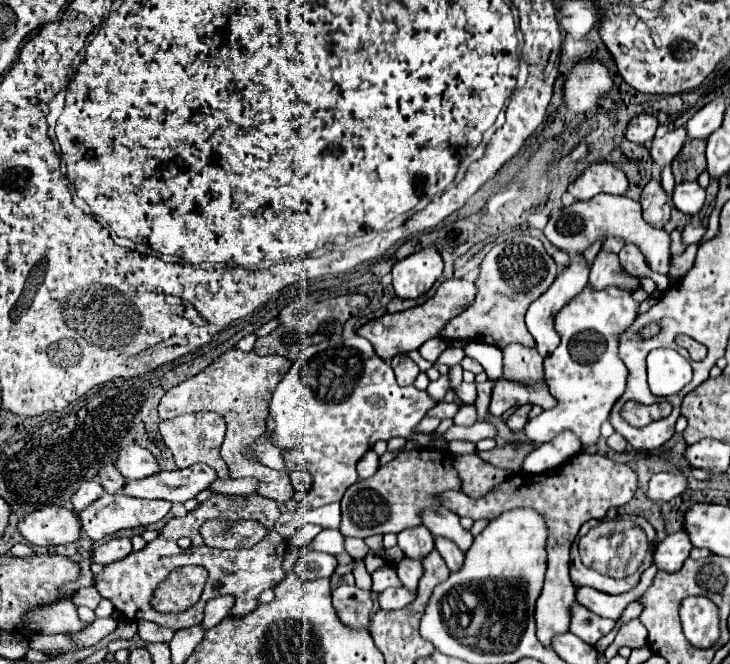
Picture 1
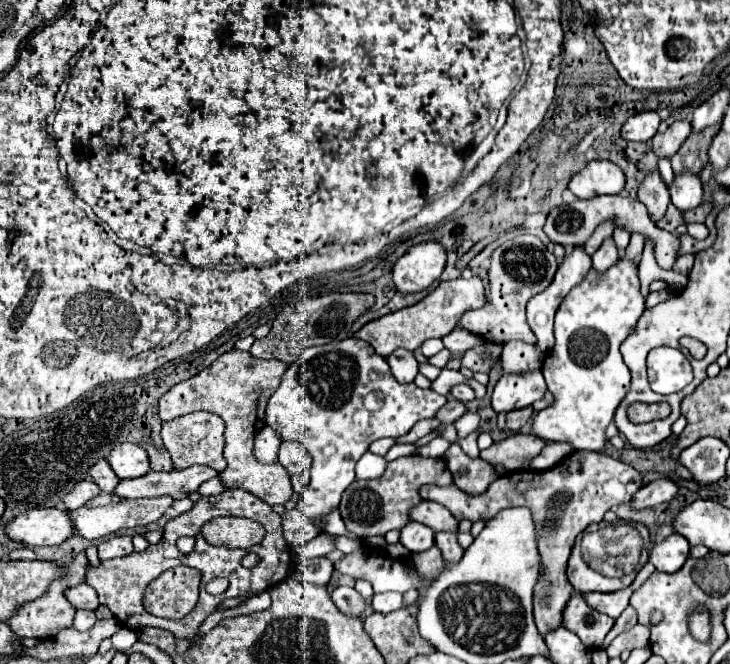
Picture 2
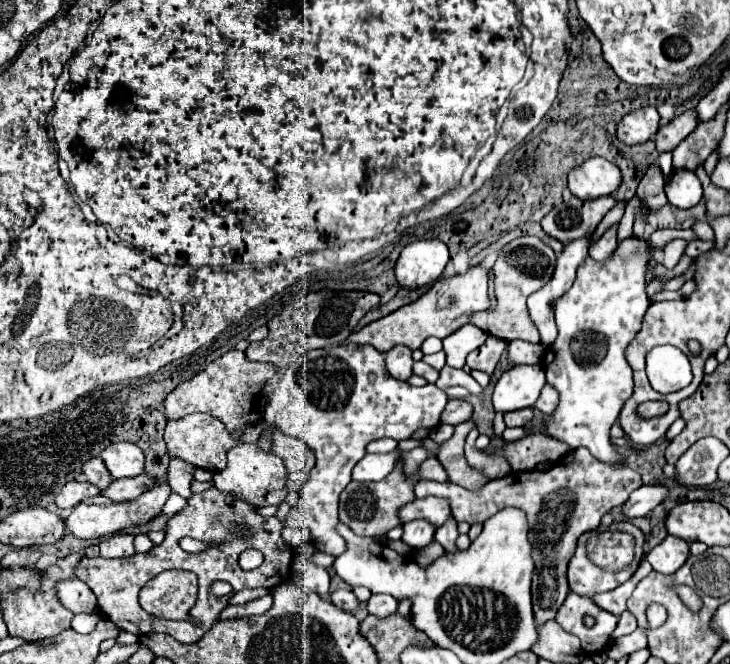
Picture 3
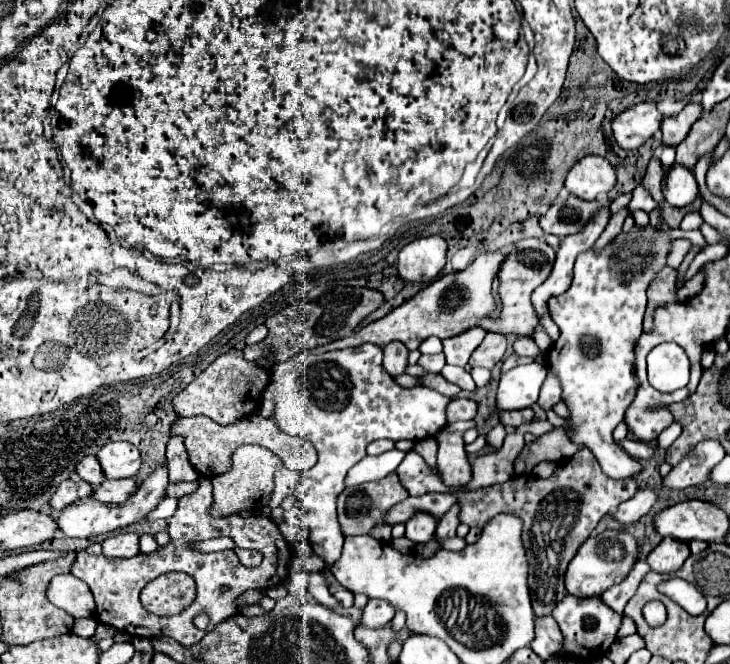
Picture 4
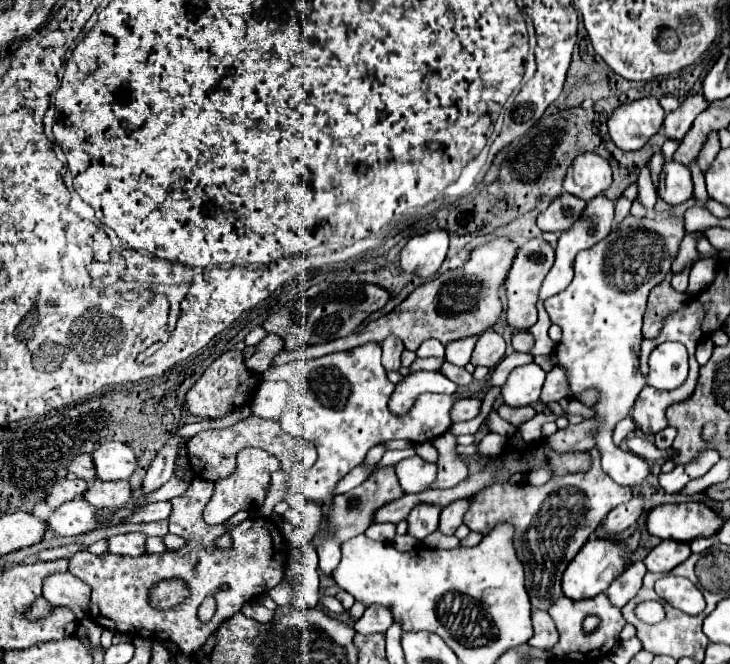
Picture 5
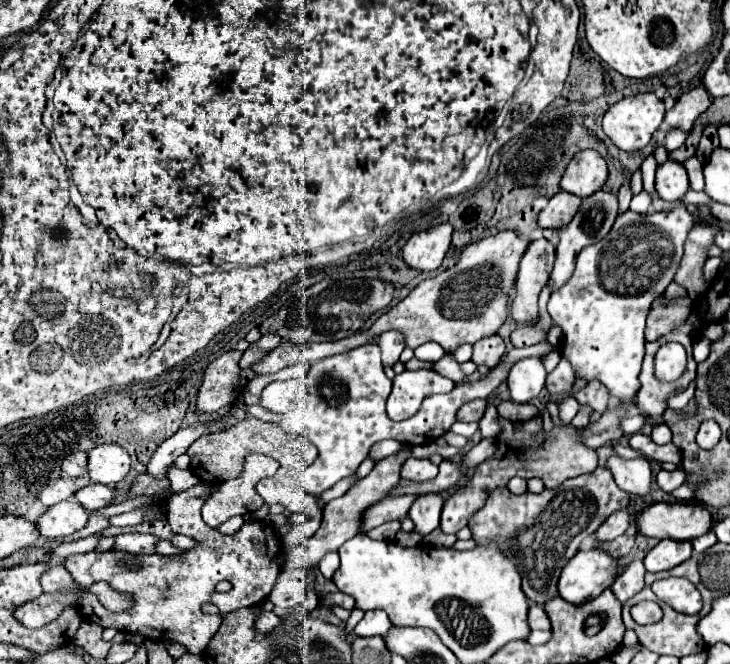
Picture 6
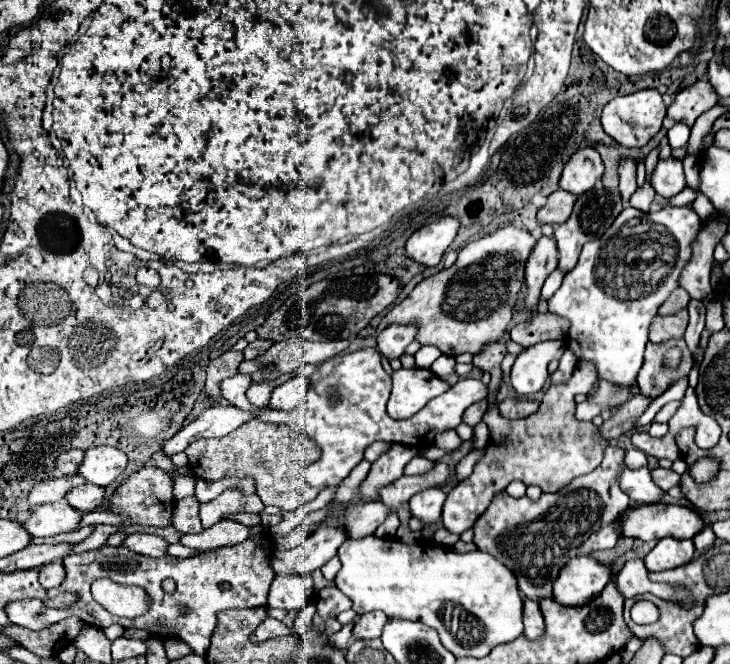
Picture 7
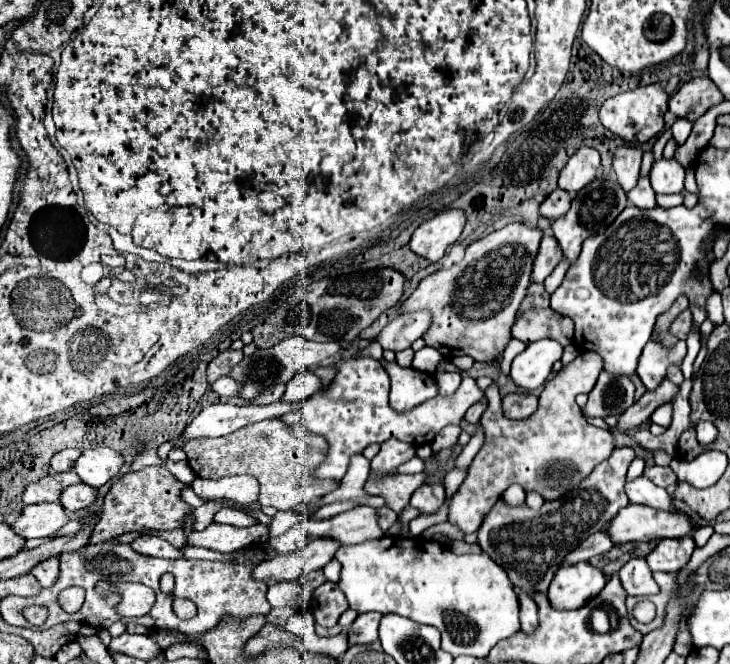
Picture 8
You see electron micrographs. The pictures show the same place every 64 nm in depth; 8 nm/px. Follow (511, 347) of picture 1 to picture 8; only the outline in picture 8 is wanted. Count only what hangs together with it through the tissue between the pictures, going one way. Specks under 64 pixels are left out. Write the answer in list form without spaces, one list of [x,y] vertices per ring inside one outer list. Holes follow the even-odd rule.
[[[530,308],[520,312],[516,324],[512,326],[512,336],[530,344],[540,338],[552,338],[562,346],[572,344],[574,324],[568,316],[554,312],[552,308]]]

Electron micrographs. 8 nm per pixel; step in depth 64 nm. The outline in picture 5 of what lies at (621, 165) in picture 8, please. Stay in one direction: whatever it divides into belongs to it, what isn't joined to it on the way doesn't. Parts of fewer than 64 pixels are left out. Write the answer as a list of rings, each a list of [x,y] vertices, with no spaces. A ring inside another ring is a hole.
[[[620,196],[618,200],[616,200],[616,216],[614,216],[614,224],[618,224],[618,220],[622,220],[622,218],[626,218],[628,214],[630,214],[630,200],[628,198],[624,198],[624,196]]]

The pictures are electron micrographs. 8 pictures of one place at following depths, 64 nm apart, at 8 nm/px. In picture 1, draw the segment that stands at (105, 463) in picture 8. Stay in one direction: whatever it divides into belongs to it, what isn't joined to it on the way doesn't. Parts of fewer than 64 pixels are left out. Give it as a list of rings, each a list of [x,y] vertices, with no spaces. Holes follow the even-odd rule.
[[[136,444],[120,448],[114,466],[126,480],[138,480],[138,478],[152,476],[152,474],[160,472],[156,458],[146,448],[136,446]]]

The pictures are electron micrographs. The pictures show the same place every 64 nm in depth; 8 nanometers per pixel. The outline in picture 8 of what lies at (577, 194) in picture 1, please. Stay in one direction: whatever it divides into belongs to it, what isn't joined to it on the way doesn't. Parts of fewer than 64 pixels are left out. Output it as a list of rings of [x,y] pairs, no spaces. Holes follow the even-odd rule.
[[[578,148],[572,154],[572,160],[560,172],[558,186],[566,192],[578,192],[586,184],[590,184],[600,170],[600,154],[594,148]]]

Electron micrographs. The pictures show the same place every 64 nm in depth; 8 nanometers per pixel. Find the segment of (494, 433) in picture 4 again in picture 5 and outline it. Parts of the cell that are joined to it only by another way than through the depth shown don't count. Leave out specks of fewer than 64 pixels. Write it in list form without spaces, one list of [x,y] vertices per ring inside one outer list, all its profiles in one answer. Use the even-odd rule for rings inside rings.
[[[486,434],[482,440],[480,440],[480,444],[478,444],[478,448],[476,448],[476,452],[480,454],[480,456],[484,456],[484,458],[492,458],[492,456],[496,456],[496,454],[500,454],[502,450],[504,450],[504,444],[506,444],[506,438],[504,436],[500,436],[500,434]]]

